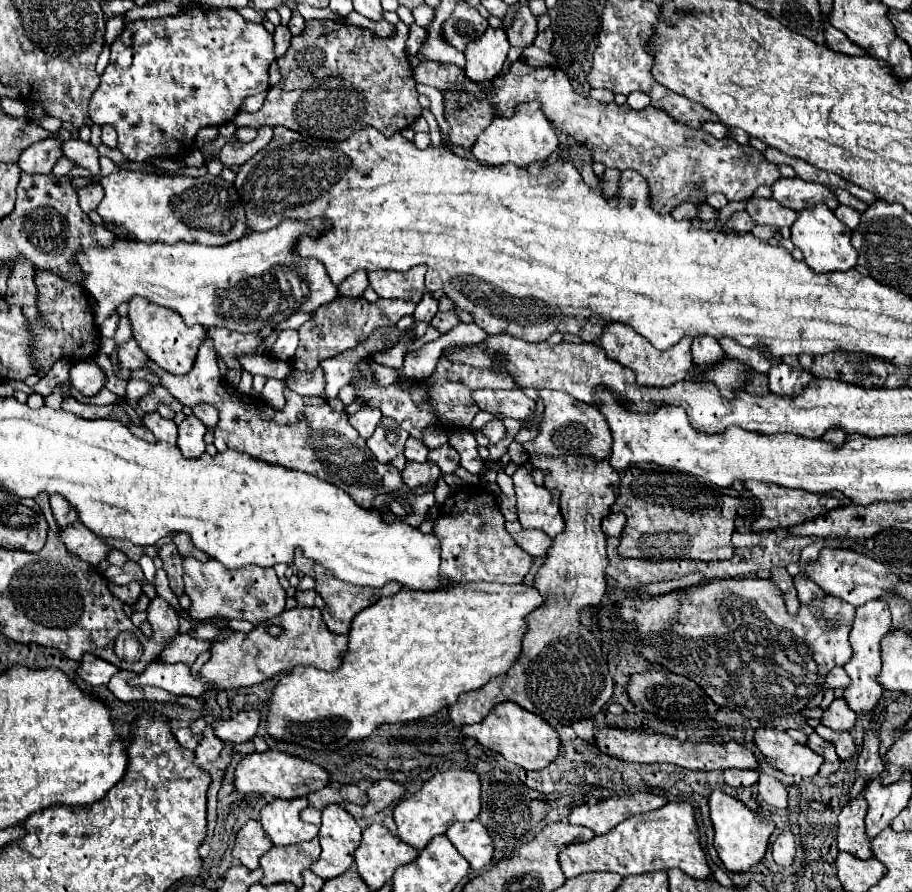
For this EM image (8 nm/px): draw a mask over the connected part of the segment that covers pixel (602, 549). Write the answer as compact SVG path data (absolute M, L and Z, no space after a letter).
M528 456L528 462L534 470L542 470L546 480L544 486L548 490L558 490L560 498L560 512L564 516L566 528L562 534L558 534L552 540L552 546L548 550L548 558L544 566L536 572L534 586L548 596L548 602L536 608L528 614L528 632L522 642L522 656L520 660L510 668L506 676L490 680L484 688L466 692L456 700L456 704L450 706L450 720L454 730L462 730L462 726L484 720L484 714L488 714L496 704L500 702L516 702L518 706L526 708L528 712L534 712L542 716L554 730L560 730L562 726L574 724L584 718L594 718L602 706L606 706L612 698L612 678L608 674L608 660L600 646L600 642L592 636L592 632L580 624L578 608L588 604L600 604L606 594L606 580L604 580L604 568L608 566L606 558L606 536L602 534L600 522L604 516L610 514L610 506L614 504L618 496L618 484L620 474L610 466L608 460L594 460L590 456Z

